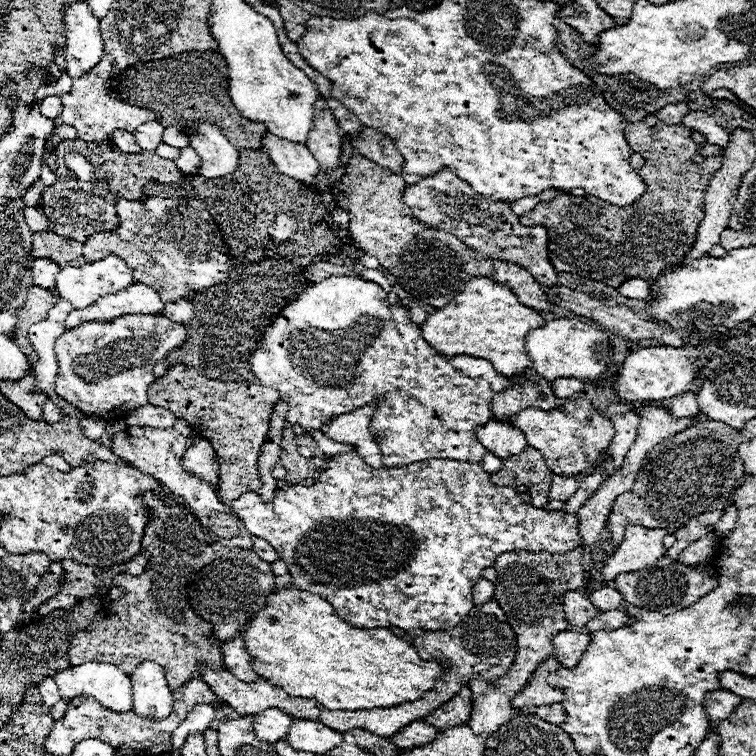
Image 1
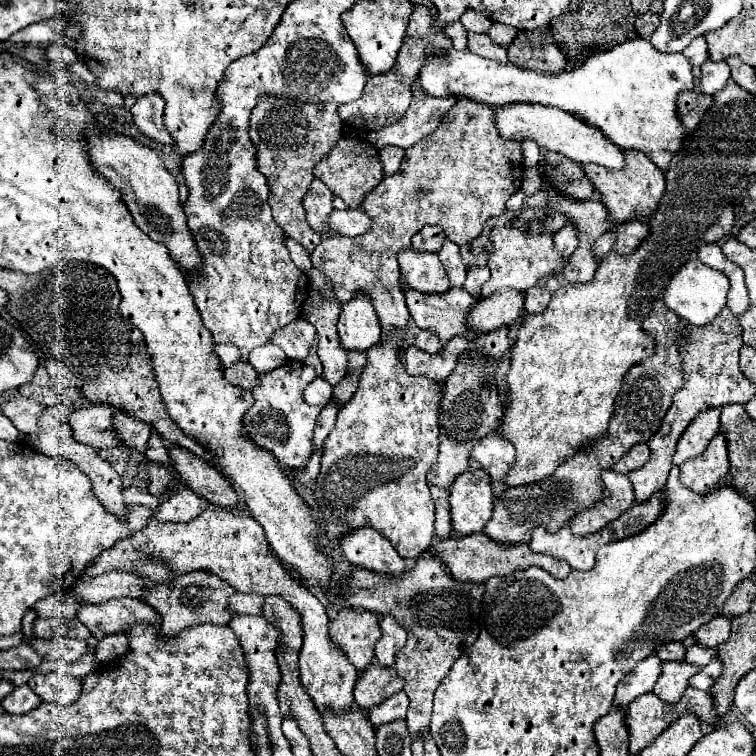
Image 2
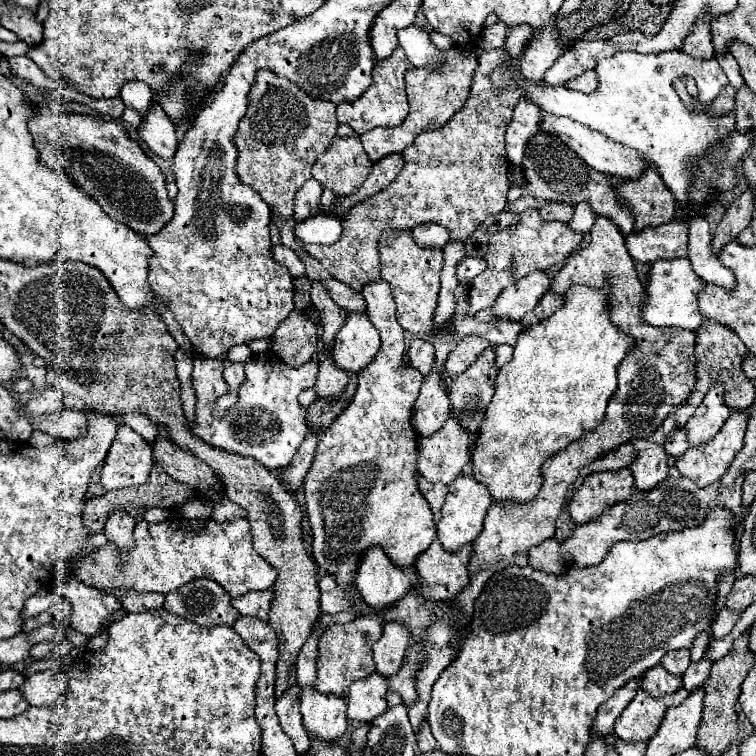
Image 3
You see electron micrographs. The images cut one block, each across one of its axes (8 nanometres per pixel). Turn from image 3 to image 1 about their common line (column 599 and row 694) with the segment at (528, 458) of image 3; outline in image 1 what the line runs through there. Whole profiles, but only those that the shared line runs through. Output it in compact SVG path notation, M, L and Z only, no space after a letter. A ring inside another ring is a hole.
M280 588L270 596L268 608L256 612L256 616L251 616L245 624L244 642L250 655L256 656L254 670L260 676L268 678L272 684L278 684L290 696L314 698L324 704L324 708L368 710L400 706L430 692L442 672L438 662L422 660L412 644L394 636L390 630L356 628L354 624L344 622L318 594L296 588Z

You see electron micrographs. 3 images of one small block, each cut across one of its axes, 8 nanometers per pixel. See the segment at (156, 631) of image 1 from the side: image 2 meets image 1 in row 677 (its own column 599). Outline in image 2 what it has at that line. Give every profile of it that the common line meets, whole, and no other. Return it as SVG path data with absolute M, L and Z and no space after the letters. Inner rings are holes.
M624 150L626 156L626 166L622 170L608 170L608 168L600 168L596 164L588 164L582 166L584 174L592 180L596 192L600 194L600 202L608 208L610 216L614 218L616 224L624 222L624 220L648 220L650 214L656 210L658 200L662 198L664 192L664 174L658 170L656 164L652 164L652 160L640 152L640 150Z

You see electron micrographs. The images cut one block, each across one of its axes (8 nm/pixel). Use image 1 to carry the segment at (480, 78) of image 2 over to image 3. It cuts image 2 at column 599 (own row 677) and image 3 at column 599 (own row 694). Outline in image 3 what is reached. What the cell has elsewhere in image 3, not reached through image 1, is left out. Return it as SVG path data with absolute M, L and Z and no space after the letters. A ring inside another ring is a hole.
M682 50L662 52L662 54L638 54L638 52L618 52L610 58L604 58L594 68L598 74L598 92L582 94L576 90L568 90L564 86L548 86L546 82L526 82L520 76L518 66L514 68L496 68L492 72L492 82L496 86L506 86L514 82L528 94L528 100L538 104L544 112L554 116L572 118L596 132L606 134L610 140L630 146L646 156L652 166L662 176L664 184L672 190L674 198L684 208L686 218L690 220L690 244L688 244L688 260L692 262L694 272L716 286L726 290L734 288L734 274L720 264L720 260L710 252L710 228L702 214L690 212L688 192L690 182L696 170L696 158L704 156L712 146L722 144L734 132L734 116L732 114L710 114L708 106L714 102L718 92L728 84L722 68L714 58L710 60L696 60L686 56ZM690 76L696 80L698 86L698 108L686 108L672 82L676 78Z

